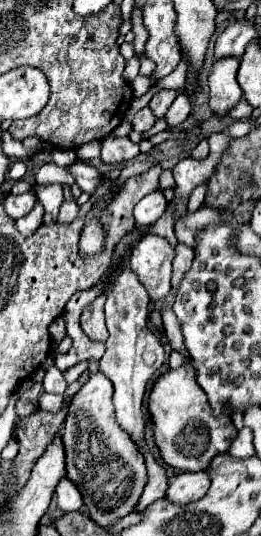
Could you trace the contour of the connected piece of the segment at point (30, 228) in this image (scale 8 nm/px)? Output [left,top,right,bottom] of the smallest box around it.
[16,204,44,236]

